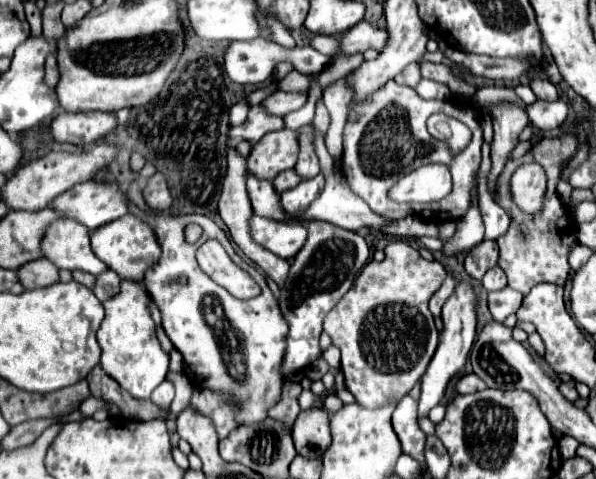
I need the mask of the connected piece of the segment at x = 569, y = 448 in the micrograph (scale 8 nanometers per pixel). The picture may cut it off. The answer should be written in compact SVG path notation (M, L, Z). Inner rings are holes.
M564 435L558 442L558 448L563 459L569 459L576 455L576 449L578 448L579 442L571 437Z

